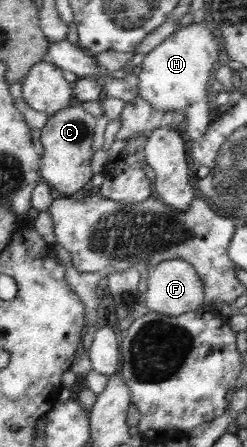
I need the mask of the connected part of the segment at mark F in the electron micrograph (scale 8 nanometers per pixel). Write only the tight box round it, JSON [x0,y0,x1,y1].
[145,259,205,316]

